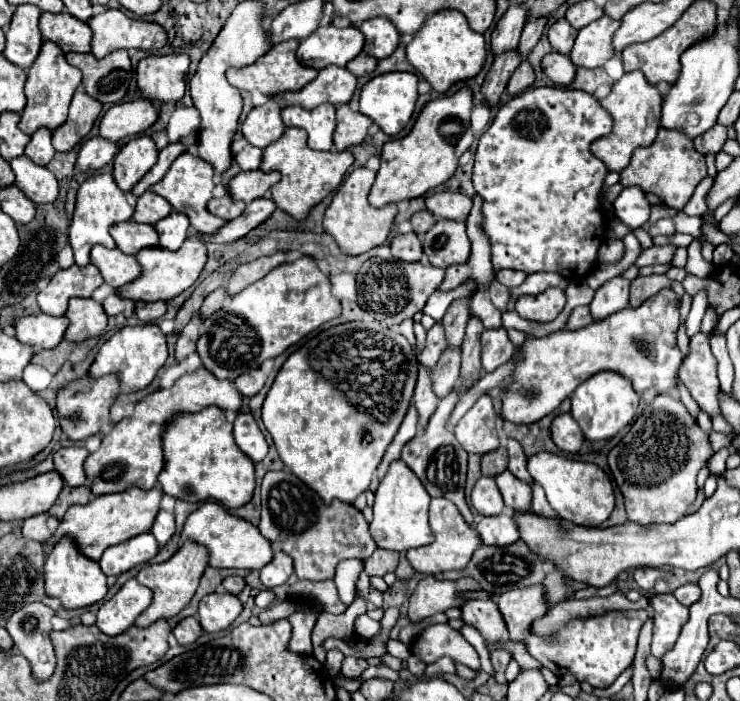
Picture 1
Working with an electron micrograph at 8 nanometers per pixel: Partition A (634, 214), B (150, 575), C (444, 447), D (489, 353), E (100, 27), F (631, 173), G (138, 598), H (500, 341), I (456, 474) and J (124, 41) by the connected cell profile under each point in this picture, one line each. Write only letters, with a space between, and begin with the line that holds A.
A
B
C I
D H
E J
F
G

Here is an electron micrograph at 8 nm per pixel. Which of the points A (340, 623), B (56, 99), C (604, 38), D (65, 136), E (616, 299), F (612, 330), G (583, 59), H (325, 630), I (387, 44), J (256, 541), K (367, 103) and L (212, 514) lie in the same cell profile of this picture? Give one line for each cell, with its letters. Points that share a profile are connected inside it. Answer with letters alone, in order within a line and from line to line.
A H
B
C G
D
E
F
I
J L
K

